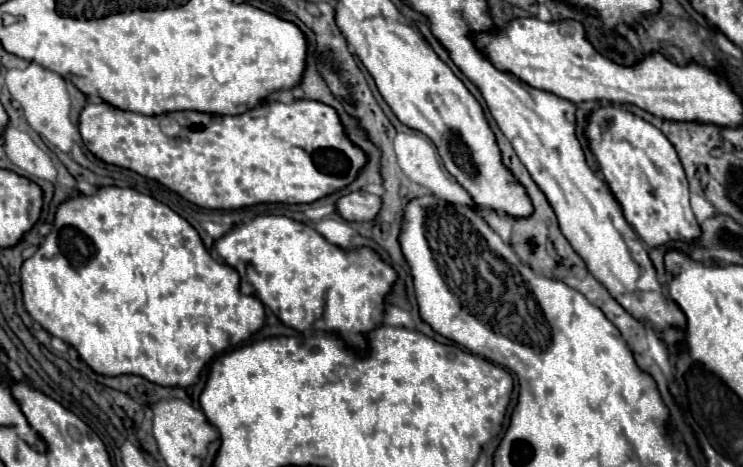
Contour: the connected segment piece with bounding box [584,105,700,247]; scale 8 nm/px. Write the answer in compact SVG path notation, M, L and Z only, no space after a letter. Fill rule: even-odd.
M610 105L588 115L584 137L590 143L606 185L622 207L624 219L648 247L658 247L668 241L690 241L700 235L700 225L690 209L690 191L682 163L660 129L622 107Z

